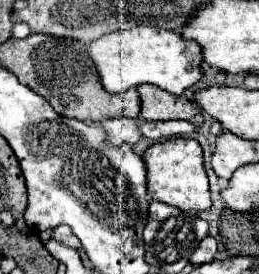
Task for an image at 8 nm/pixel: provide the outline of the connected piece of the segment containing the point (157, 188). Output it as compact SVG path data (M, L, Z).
M172 137L166 143L154 143L144 153L144 163L148 167L148 193L152 199L158 199L166 205L178 207L182 211L200 213L210 209L210 189L208 177L202 163L202 147L194 139Z

